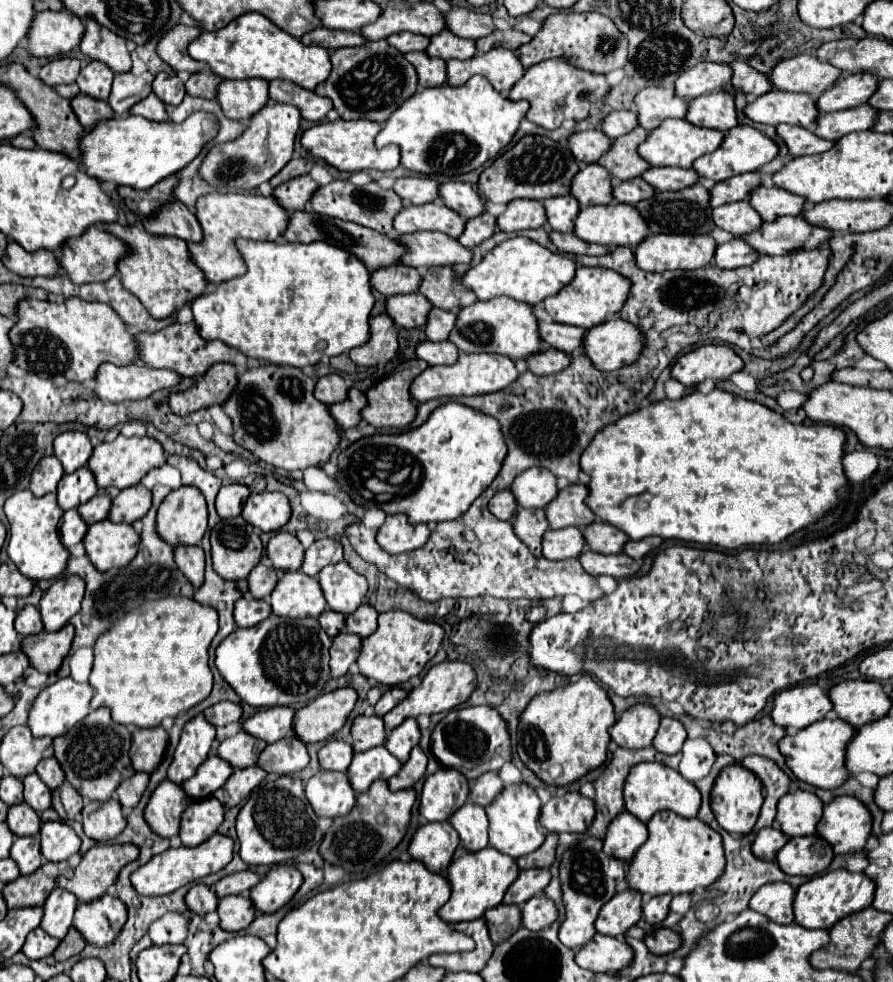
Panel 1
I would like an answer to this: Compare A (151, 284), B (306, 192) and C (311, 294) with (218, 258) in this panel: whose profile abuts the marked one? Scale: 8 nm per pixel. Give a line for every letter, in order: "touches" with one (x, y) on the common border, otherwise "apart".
A: touches (197, 264)
B: touches (281, 204)
C: touches (242, 255)

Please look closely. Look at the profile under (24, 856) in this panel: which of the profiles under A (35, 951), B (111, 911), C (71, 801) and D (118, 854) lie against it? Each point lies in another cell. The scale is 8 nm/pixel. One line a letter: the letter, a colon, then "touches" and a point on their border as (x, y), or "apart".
A: apart
B: apart
C: apart
D: apart

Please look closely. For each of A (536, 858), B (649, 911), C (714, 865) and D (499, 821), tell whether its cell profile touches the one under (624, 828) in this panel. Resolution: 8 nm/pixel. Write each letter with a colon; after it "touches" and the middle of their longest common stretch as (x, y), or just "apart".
A: apart
B: apart
C: touches (641, 844)
D: apart

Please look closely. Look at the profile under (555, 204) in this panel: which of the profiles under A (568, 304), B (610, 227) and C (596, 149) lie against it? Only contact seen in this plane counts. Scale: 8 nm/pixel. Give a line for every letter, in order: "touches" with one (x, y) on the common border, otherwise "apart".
A: apart
B: touches (575, 220)
C: apart

